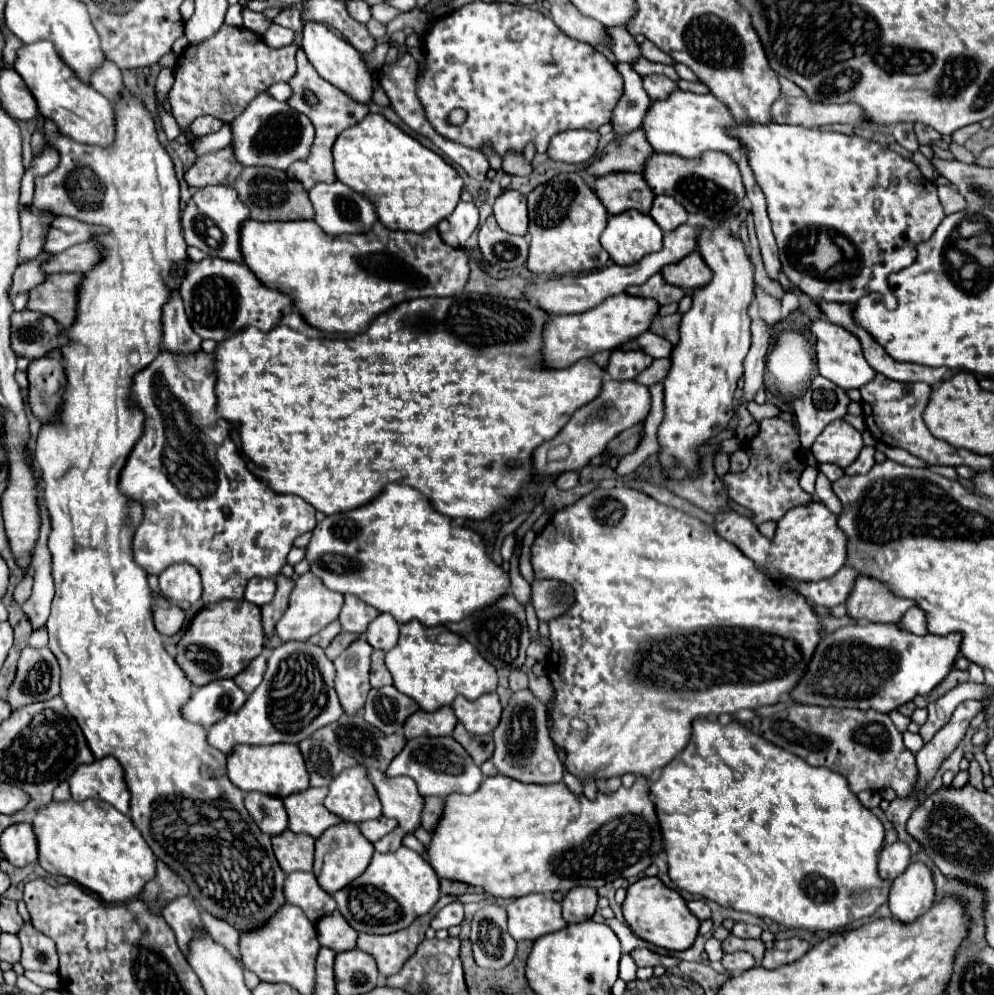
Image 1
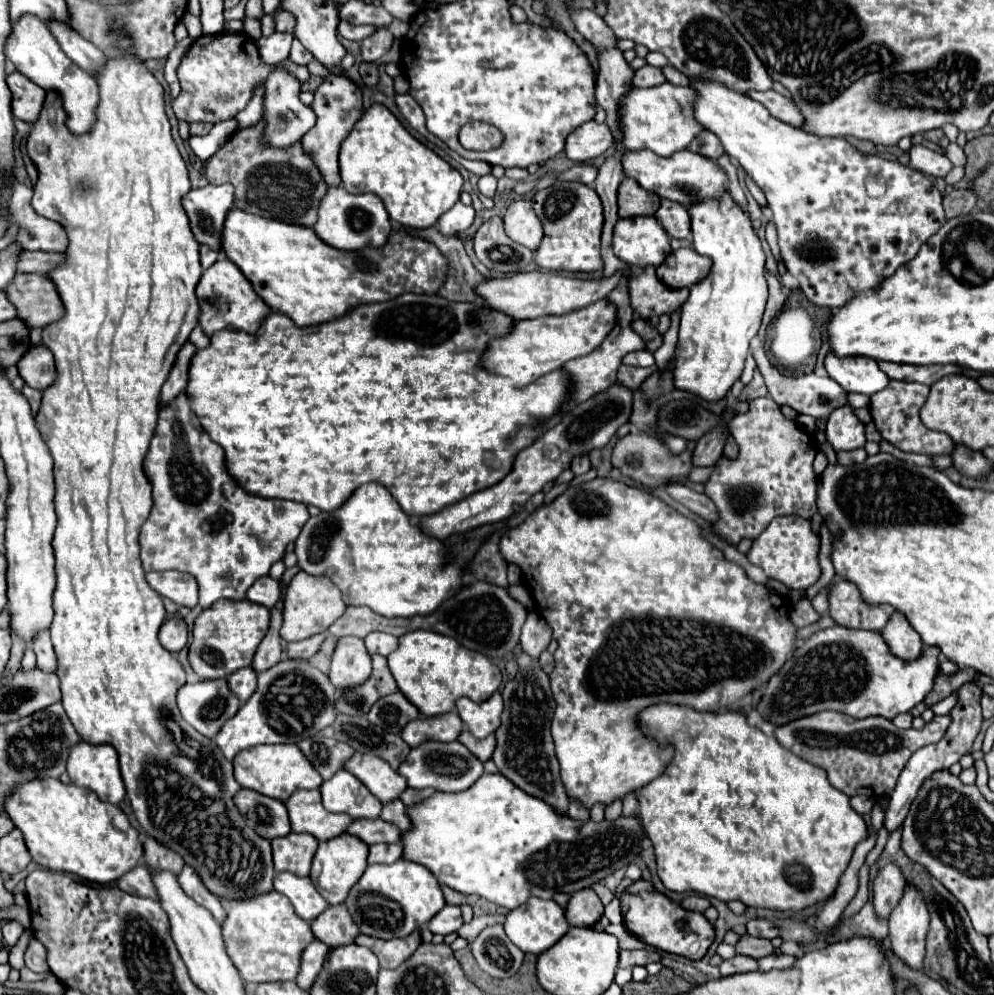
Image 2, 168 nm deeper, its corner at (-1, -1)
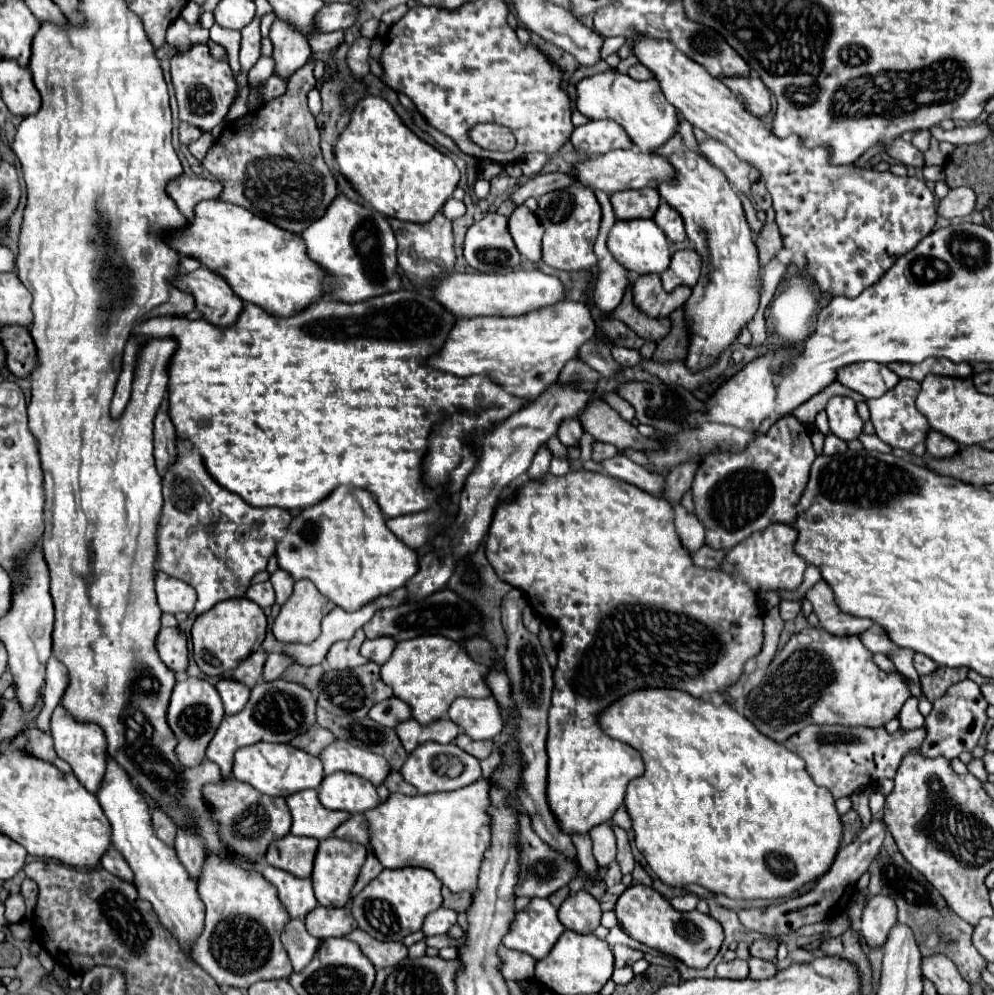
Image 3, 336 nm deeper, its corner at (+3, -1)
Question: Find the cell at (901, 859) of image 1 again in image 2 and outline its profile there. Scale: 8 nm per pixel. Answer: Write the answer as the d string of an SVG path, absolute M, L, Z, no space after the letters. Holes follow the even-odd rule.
M886 865L882 871L878 871L876 879L872 881L872 903L874 913L878 919L888 919L890 911L898 905L902 899L906 881L896 865Z

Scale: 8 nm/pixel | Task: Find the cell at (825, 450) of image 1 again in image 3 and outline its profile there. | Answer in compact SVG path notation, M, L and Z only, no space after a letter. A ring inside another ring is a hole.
M832 397L826 405L830 431L842 441L854 441L862 433L864 421L856 411L856 403L850 397Z

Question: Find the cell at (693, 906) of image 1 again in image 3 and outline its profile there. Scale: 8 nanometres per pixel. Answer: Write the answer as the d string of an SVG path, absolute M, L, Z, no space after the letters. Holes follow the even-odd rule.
M684 893L684 895L678 895L670 901L678 911L694 911L696 905L698 905L698 895L694 893Z

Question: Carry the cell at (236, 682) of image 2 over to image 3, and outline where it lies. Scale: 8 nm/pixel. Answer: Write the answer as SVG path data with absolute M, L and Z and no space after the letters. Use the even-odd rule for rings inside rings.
M224 677L218 681L216 687L218 687L218 693L220 693L222 703L226 707L226 715L234 715L246 705L246 699L250 695L250 687L246 687L244 683L234 681L232 677Z

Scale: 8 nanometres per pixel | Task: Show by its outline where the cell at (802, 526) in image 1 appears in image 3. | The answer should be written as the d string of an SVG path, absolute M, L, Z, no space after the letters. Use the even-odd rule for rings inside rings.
M772 523L770 527L756 531L754 535L750 535L750 539L744 539L736 547L732 547L726 553L726 559L722 561L720 569L738 575L738 579L748 583L750 589L756 593L776 591L776 589L794 591L800 587L806 571L806 561L794 551L796 539L798 539L798 531L792 525Z

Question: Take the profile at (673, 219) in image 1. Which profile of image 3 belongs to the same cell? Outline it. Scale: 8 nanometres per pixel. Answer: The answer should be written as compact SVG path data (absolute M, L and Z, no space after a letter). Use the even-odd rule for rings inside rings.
M666 201L660 203L656 215L654 215L654 221L658 223L658 227L666 233L666 237L670 241L684 241L686 239L686 231L684 231L684 221L680 217L680 213L670 207Z

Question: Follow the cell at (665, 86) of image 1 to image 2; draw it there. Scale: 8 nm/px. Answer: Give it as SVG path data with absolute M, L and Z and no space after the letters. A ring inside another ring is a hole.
M652 65L640 67L640 69L634 73L632 79L634 79L632 83L638 85L638 87L654 87L654 85L662 85L662 83L666 81L662 69L660 69L660 67L652 67Z

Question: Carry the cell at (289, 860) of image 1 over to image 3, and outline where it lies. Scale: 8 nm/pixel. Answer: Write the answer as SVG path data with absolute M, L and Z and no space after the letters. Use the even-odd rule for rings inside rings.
M286 835L270 843L266 851L266 863L284 869L296 877L310 877L316 849L318 849L318 839Z

